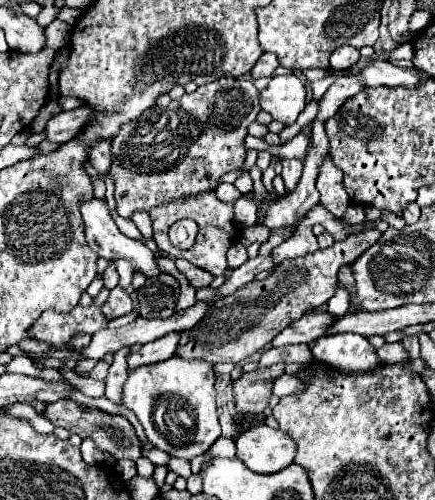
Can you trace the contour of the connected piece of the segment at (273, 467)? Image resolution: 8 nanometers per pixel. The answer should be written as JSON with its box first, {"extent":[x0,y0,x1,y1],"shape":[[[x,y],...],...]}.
{"extent":[235,425,295,475],"shape":[[[267,425],[251,427],[249,431],[241,433],[235,443],[237,459],[241,459],[247,469],[263,475],[285,469],[295,457],[295,445],[289,435]]]}

